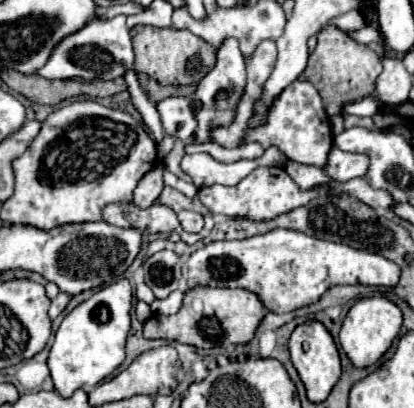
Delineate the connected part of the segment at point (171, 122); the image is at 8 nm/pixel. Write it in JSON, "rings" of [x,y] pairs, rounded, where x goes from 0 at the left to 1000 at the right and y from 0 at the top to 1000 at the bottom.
{"rings":[[[420,235],[382,250],[382,275],[401,328],[449,343],[478,314],[469,279],[478,275],[478,250],[464,235]]]}

